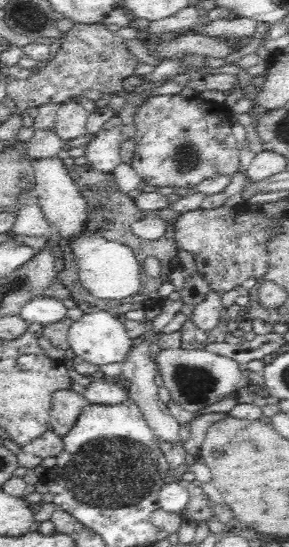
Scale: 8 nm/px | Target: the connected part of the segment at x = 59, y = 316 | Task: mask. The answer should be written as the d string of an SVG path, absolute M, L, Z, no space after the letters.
M34 297L28 300L21 309L19 316L29 325L42 325L48 327L63 322L68 314L68 308L54 298Z

